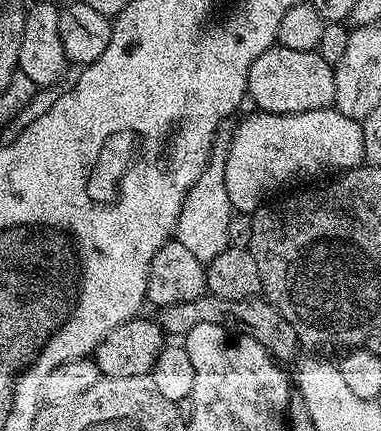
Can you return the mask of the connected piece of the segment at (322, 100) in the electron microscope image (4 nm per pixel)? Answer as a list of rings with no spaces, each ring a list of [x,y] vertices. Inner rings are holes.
[[[279,43],[262,51],[248,72],[247,96],[262,113],[301,113],[329,108],[336,100],[335,68],[318,51],[294,51]]]

